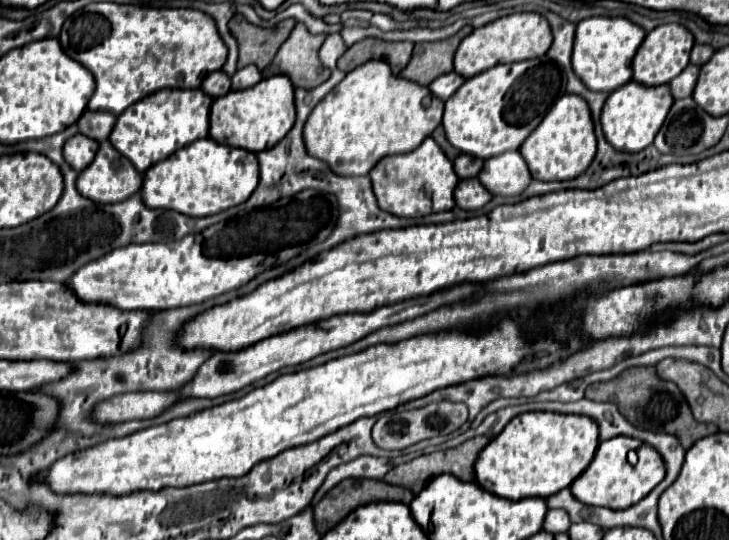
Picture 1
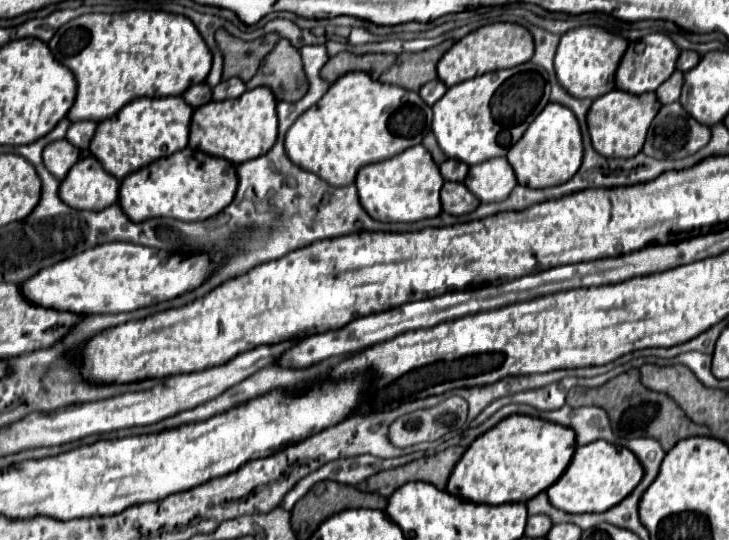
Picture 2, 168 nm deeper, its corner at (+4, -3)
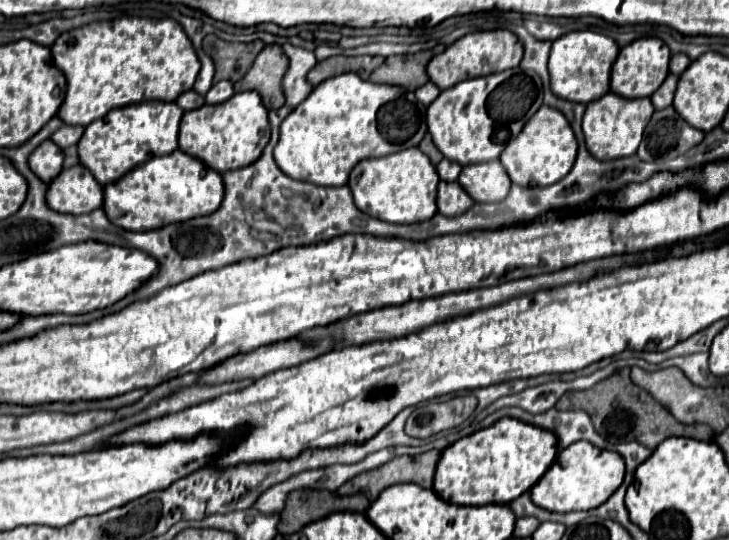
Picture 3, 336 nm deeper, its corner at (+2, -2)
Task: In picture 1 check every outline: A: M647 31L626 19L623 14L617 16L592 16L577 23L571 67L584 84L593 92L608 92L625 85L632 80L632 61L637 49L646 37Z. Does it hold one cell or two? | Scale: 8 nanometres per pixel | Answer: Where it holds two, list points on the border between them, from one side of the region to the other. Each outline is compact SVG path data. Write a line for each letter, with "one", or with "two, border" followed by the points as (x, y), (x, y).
A: one

